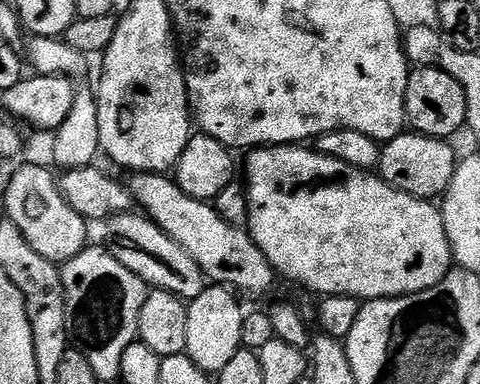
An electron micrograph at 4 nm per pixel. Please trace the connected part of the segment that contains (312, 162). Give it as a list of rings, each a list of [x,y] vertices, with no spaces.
[[[279,144],[277,146],[263,146],[255,148],[249,153],[246,160],[246,180],[244,187],[248,198],[248,231],[256,246],[262,251],[262,256],[272,265],[275,273],[310,292],[318,292],[324,296],[351,296],[353,300],[365,302],[368,300],[389,300],[392,296],[411,296],[417,292],[428,290],[436,286],[445,277],[452,267],[450,243],[444,230],[442,213],[429,200],[417,200],[403,192],[397,192],[392,186],[382,181],[382,177],[373,171],[361,172],[359,168],[348,166],[336,158],[328,158],[316,150],[310,152],[306,146],[291,146]]]

